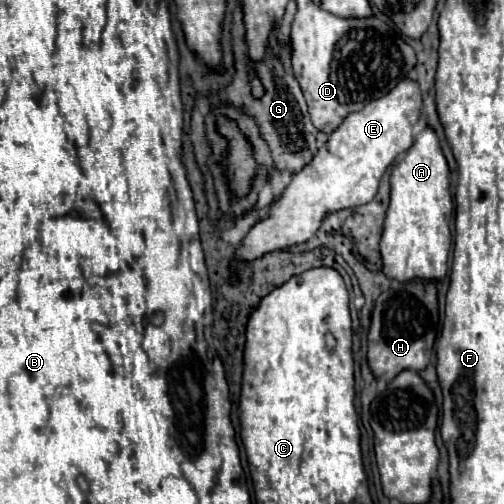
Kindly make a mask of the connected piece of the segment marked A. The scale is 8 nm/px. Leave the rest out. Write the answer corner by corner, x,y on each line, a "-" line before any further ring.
426,126
414,138
414,146
400,158
390,174
390,206
386,210
380,254
384,274
398,282
412,278
444,278
448,248
452,244
450,219
454,201
450,194
450,168
436,132

